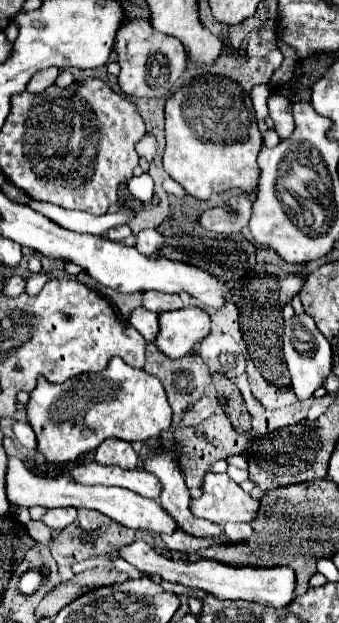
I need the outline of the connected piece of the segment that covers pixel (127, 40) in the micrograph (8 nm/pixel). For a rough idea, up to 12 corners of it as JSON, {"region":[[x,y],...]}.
{"region":[[125,18],[113,50],[119,86],[167,96],[185,46],[145,18]]}

